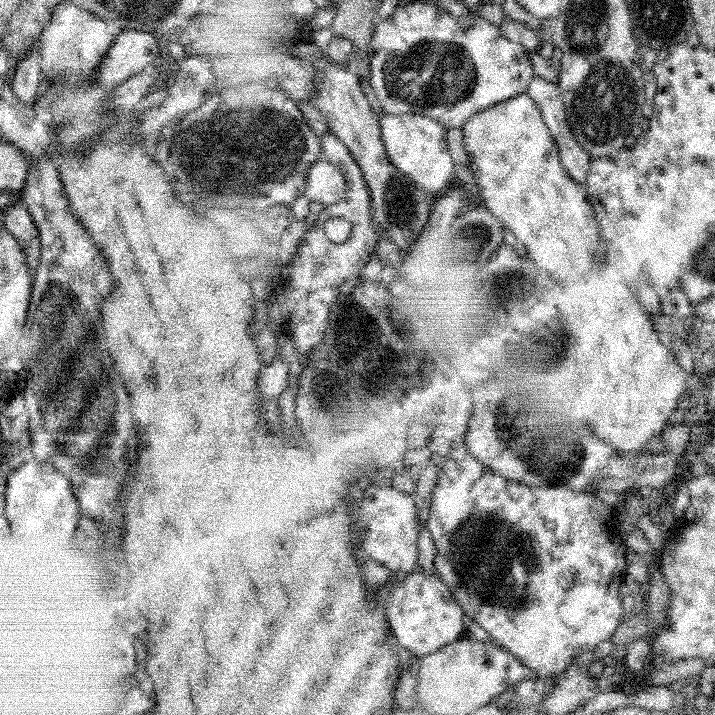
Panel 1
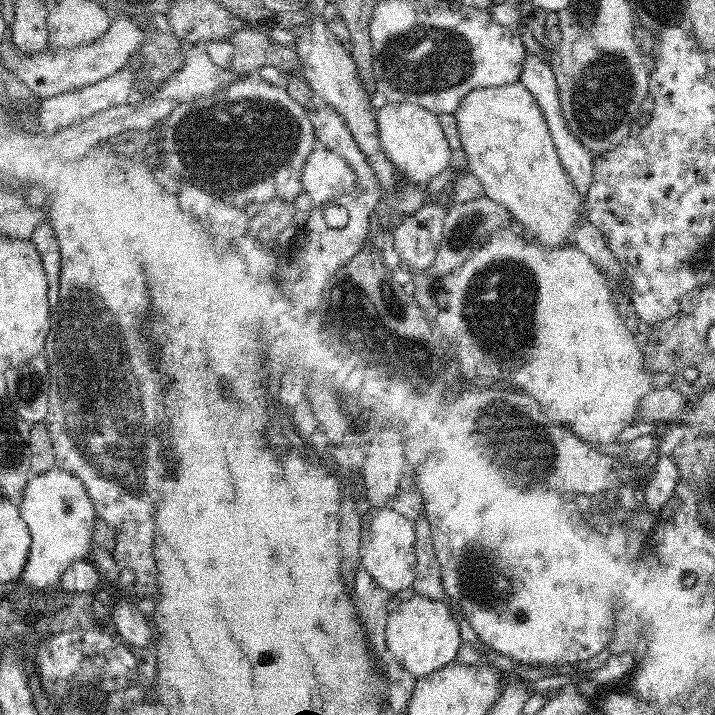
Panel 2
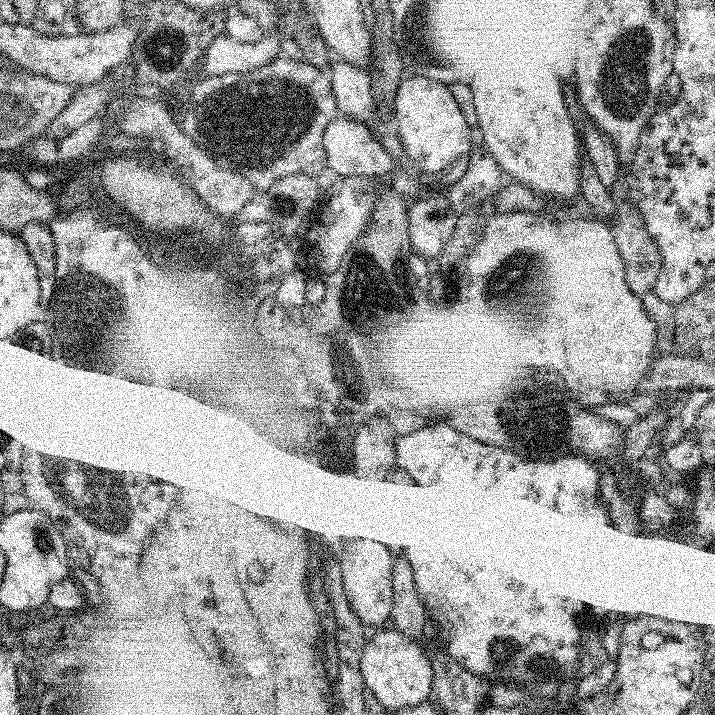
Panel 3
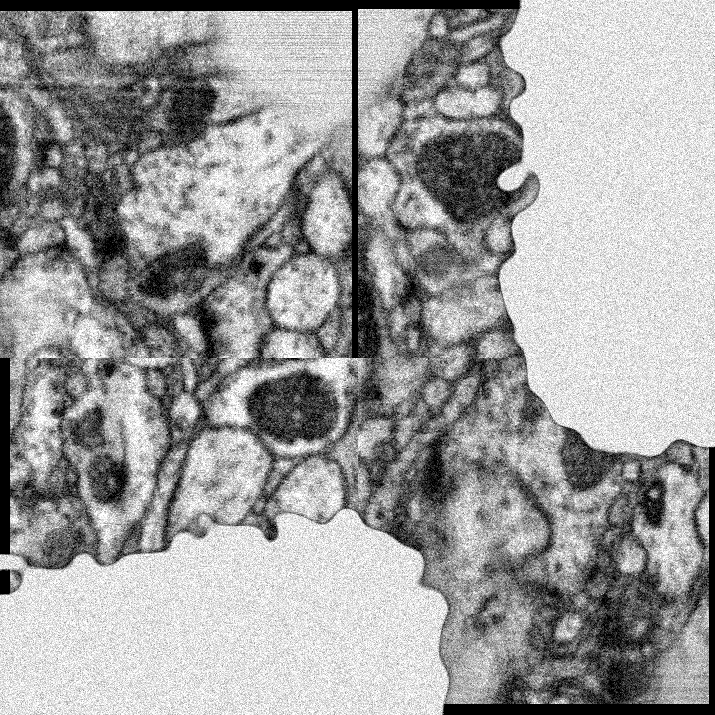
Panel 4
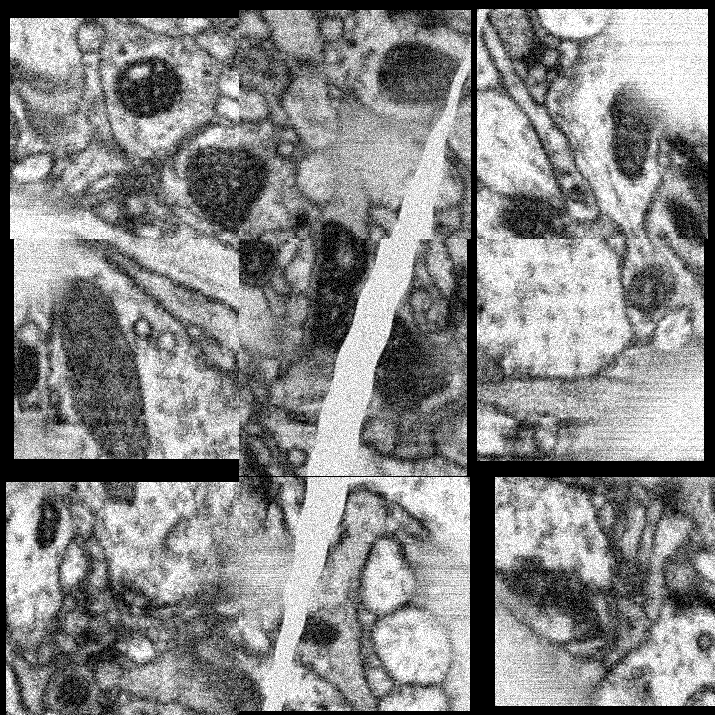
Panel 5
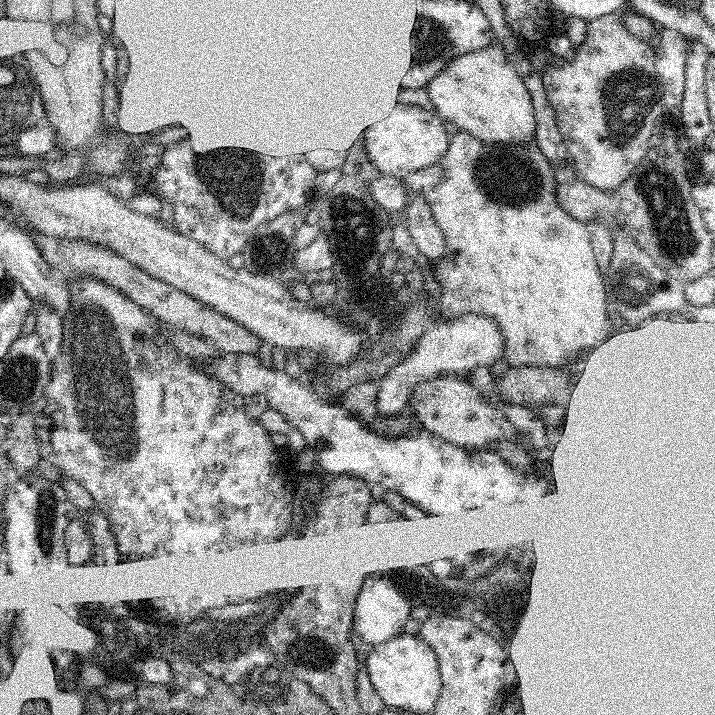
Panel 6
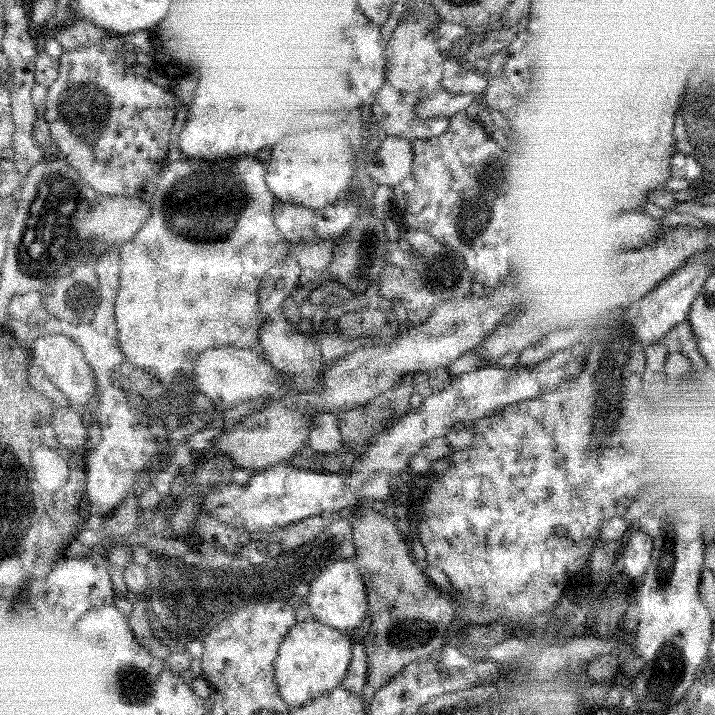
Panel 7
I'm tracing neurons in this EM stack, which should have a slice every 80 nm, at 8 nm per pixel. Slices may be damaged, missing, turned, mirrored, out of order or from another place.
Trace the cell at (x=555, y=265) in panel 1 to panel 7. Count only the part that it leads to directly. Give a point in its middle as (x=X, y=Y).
(x=233, y=114)

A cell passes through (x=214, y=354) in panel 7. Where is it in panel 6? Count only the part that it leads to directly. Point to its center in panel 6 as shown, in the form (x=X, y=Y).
(x=453, y=348)

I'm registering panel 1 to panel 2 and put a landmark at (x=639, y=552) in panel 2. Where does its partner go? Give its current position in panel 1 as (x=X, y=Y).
(x=663, y=550)

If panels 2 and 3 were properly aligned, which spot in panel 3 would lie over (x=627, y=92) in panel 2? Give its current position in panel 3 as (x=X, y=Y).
(x=651, y=62)

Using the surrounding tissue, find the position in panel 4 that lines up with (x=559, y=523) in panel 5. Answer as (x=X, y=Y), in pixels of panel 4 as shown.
(x=180, y=181)

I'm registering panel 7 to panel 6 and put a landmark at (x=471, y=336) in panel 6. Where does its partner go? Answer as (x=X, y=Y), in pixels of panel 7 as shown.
(x=239, y=369)

